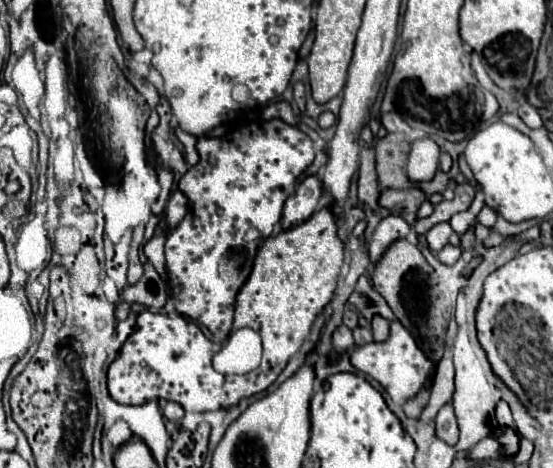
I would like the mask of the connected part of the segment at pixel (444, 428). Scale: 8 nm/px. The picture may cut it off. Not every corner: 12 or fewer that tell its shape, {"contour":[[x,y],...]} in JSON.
{"contour":[[451,403],[439,409],[437,439],[455,445],[459,437]]}

